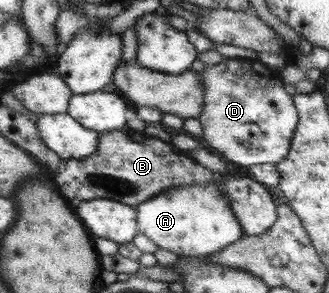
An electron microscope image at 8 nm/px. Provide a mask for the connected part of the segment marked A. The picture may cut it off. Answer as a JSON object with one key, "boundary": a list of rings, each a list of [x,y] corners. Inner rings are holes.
{"boundary":[[[220,176],[205,185],[182,185],[169,188],[160,195],[134,208],[137,230],[159,249],[181,257],[209,257],[243,237],[229,202],[220,191]]]}

